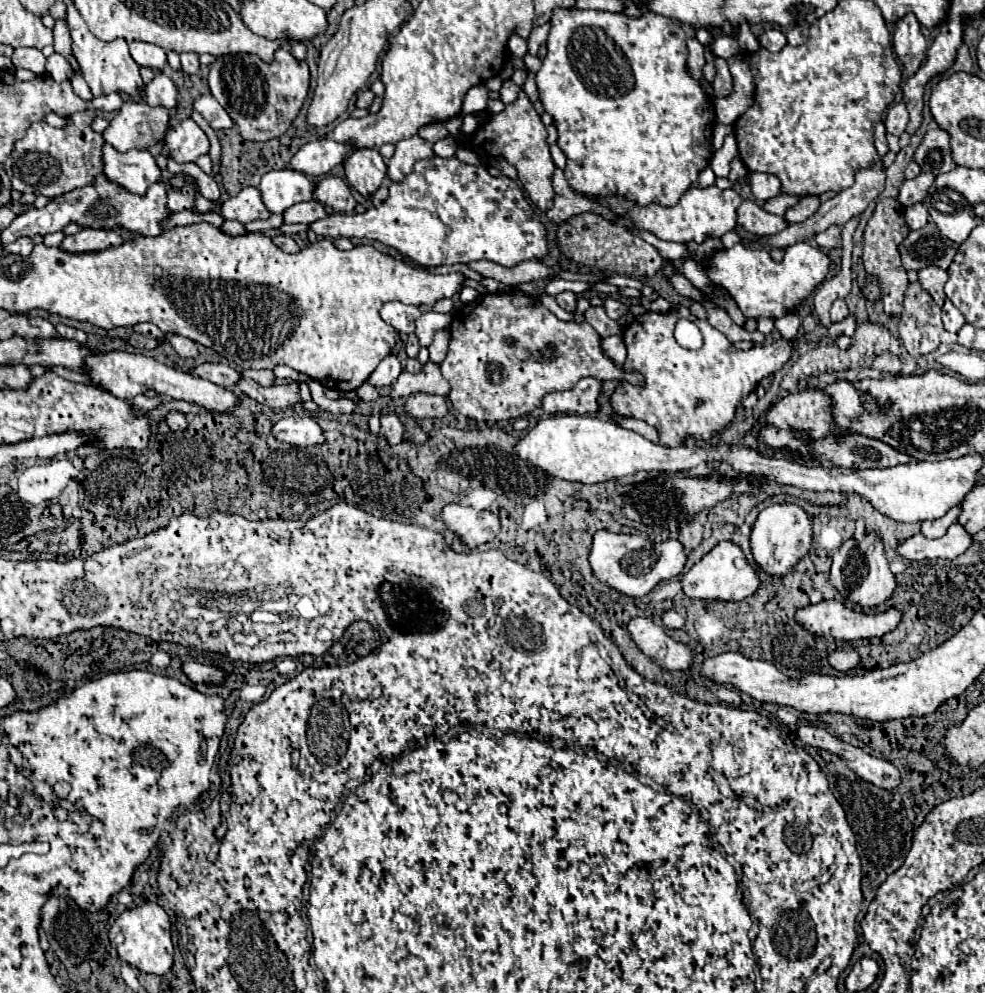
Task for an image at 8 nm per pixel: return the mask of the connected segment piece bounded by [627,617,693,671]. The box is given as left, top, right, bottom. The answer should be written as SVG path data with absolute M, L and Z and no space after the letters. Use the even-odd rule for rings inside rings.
M635 617L627 625L629 637L641 649L643 655L653 659L661 669L679 669L685 671L691 661L693 653L687 645L673 641L663 627L657 627L651 619Z

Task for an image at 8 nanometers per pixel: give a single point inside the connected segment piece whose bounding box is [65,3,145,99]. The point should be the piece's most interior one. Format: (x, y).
(108, 68)

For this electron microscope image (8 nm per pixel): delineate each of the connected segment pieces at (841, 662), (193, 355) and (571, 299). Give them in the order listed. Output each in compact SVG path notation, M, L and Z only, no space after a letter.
M845 649L843 651L833 651L833 653L829 653L829 663L831 663L833 669L837 669L841 673L847 673L847 671L857 667L859 655L853 649L849 649L849 651L845 651Z
M167 335L171 347L179 353L179 357L183 359L197 359L199 357L199 349L195 345L195 341L187 339L187 337L179 337L179 335Z
M563 291L563 293L555 295L555 301L557 301L559 307L563 307L565 311L573 313L573 311L575 311L575 305L577 305L577 295L571 293L571 291Z

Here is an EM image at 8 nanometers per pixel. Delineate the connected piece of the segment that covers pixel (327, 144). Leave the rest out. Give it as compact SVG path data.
M317 139L303 145L289 161L287 169L305 175L325 175L351 153L349 145L339 145L331 139Z

